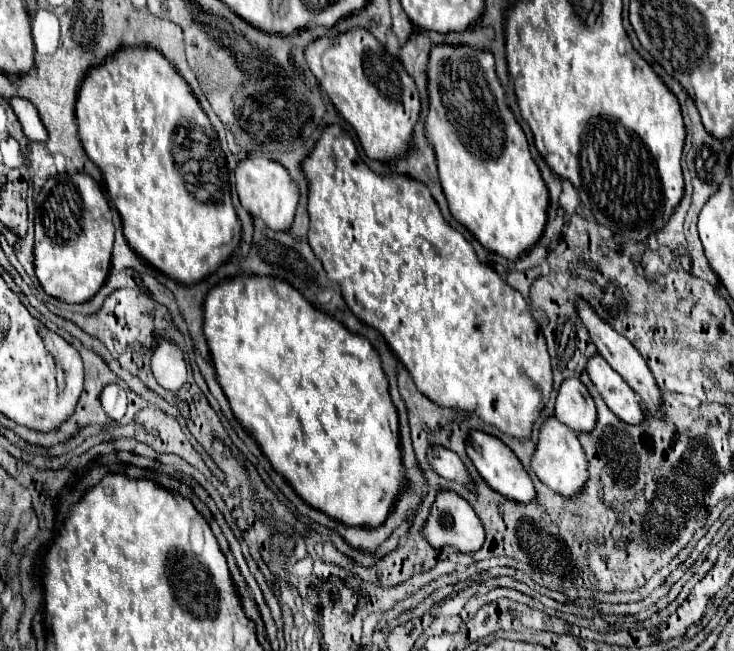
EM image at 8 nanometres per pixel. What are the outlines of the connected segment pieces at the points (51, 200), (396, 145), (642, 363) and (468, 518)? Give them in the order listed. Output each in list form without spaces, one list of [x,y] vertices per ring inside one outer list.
[[[88,174],[48,180],[36,198],[34,268],[42,288],[68,304],[90,300],[110,272],[114,244],[112,210],[100,186]]]
[[[352,28],[344,34],[336,34],[334,38],[316,38],[314,42],[310,42],[306,46],[304,56],[306,56],[310,72],[320,82],[320,88],[328,94],[334,108],[356,130],[358,140],[360,140],[364,152],[368,154],[368,158],[390,162],[390,160],[396,160],[398,156],[402,156],[410,148],[412,130],[414,130],[414,124],[418,122],[418,114],[420,114],[418,90],[416,90],[412,78],[408,76],[408,72],[404,72],[404,68],[400,66],[400,60],[396,56],[388,54],[384,50],[384,46],[368,30]]]
[[[580,298],[578,302],[580,302],[580,304],[578,304],[580,322],[584,324],[586,332],[590,334],[590,340],[594,342],[598,354],[600,354],[618,374],[622,374],[622,378],[628,382],[628,386],[630,386],[636,394],[640,394],[640,398],[646,402],[650,414],[656,414],[656,416],[658,416],[658,414],[660,414],[660,410],[658,410],[658,406],[660,406],[660,390],[658,390],[658,386],[656,386],[656,382],[654,382],[654,376],[652,376],[650,368],[646,366],[646,360],[640,356],[640,352],[638,352],[622,334],[618,334],[608,322],[604,322],[604,318],[600,318],[598,312],[596,312],[586,300]]]
[[[440,490],[436,494],[436,500],[430,508],[428,520],[422,528],[422,538],[434,548],[434,550],[442,550],[446,546],[454,546],[460,552],[476,552],[482,548],[484,544],[484,528],[480,518],[476,516],[474,508],[456,492],[450,490]]]

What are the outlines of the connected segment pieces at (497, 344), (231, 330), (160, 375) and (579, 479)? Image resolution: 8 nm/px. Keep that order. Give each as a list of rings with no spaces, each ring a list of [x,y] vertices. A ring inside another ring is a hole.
[[[338,125],[326,126],[316,142],[314,150],[306,156],[306,160],[300,164],[300,174],[308,182],[308,214],[310,214],[310,232],[308,232],[308,242],[316,254],[316,258],[322,262],[328,280],[336,284],[348,304],[348,308],[358,316],[364,324],[374,326],[392,352],[400,358],[400,362],[406,366],[410,372],[416,388],[428,396],[432,402],[446,406],[446,408],[460,408],[474,412],[480,416],[484,422],[496,426],[498,430],[504,430],[506,434],[512,434],[514,438],[528,438],[532,432],[532,424],[540,416],[542,408],[546,406],[552,390],[552,368],[550,368],[550,356],[546,352],[546,346],[534,346],[534,340],[538,338],[538,324],[534,322],[528,302],[522,298],[522,294],[514,288],[510,288],[490,266],[482,264],[474,252],[474,248],[466,242],[466,238],[456,232],[448,222],[444,222],[444,216],[440,208],[436,206],[436,200],[432,198],[428,186],[422,182],[416,182],[408,176],[402,174],[386,174],[380,176],[372,172],[364,162],[362,162],[356,146],[347,131]]]
[[[236,276],[214,286],[206,294],[206,302],[204,302],[204,336],[206,336],[210,358],[216,370],[216,380],[220,388],[224,390],[234,416],[238,418],[238,422],[242,422],[248,434],[256,440],[256,444],[268,456],[274,470],[292,484],[298,496],[306,500],[312,508],[328,514],[330,518],[346,526],[380,526],[384,518],[388,516],[388,510],[392,508],[392,502],[396,500],[396,494],[400,494],[400,486],[404,486],[404,468],[400,460],[398,416],[390,400],[388,380],[382,372],[380,358],[374,346],[364,336],[348,332],[338,320],[334,320],[326,312],[306,302],[304,296],[292,284],[272,278],[272,276]]]
[[[162,342],[156,348],[152,356],[152,372],[156,382],[166,390],[174,390],[174,386],[182,386],[188,374],[182,352],[168,342]]]
[[[550,416],[540,428],[538,444],[532,454],[532,470],[550,490],[566,498],[576,494],[576,490],[582,490],[584,482],[588,480],[588,468],[586,468],[584,450],[578,442],[578,434],[574,430],[568,430],[564,424],[558,424],[556,418]]]

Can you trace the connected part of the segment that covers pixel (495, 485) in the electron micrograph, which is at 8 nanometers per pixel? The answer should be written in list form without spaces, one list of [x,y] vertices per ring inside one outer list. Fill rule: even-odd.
[[[472,430],[470,432],[470,446],[466,446],[466,454],[470,458],[470,462],[474,464],[478,476],[496,492],[500,492],[506,498],[518,500],[518,502],[530,502],[536,494],[534,494],[534,486],[530,476],[526,474],[524,466],[520,464],[520,460],[516,458],[516,454],[498,438],[492,438],[490,434],[484,434],[480,430]]]

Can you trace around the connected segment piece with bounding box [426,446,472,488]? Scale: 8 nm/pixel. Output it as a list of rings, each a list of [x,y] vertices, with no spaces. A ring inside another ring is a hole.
[[[430,446],[428,452],[426,452],[426,460],[434,468],[434,472],[440,474],[444,480],[464,482],[464,484],[468,484],[472,488],[462,460],[452,450],[448,450],[444,446]]]

